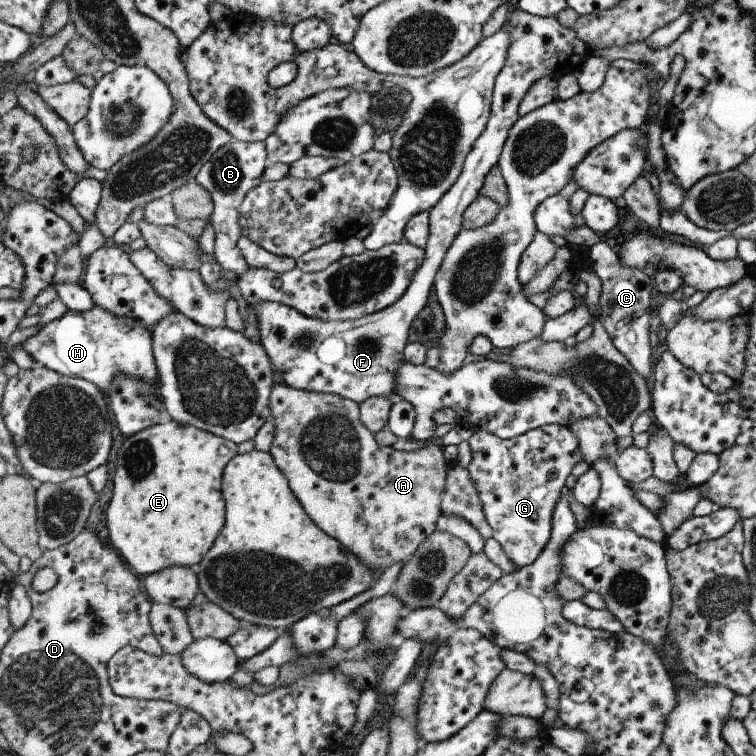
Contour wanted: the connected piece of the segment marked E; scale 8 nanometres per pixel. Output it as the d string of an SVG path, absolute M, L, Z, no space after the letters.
M172 419L165 424L153 425L134 435L127 436L122 442L122 447L117 456L114 479L112 480L112 498L106 511L109 542L112 543L112 546L123 556L123 560L127 562L127 565L135 573L144 574L145 577L167 567L189 567L193 566L193 564L201 564L203 557L213 548L215 541L218 540L217 536L222 533L223 527L226 525L226 498L222 489L223 477L226 472L226 466L230 464L233 458L238 456L237 443L209 431L201 430L199 427L184 425Z

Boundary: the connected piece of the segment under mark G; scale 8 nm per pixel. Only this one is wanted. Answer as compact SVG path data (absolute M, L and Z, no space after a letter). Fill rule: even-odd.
M550 424L512 439L502 439L491 432L478 430L469 442L474 452L474 460L468 469L484 504L488 523L494 530L494 537L519 569L532 565L550 544L554 530L554 512L566 490L565 482L571 476L573 466L582 460L579 439L569 427Z

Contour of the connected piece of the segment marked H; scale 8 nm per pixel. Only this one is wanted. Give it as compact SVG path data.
M96 304L86 311L69 309L63 318L40 328L21 346L38 365L68 377L90 380L99 389L107 391L108 396L117 377L133 377L160 388L153 332L137 319L114 315L101 305Z

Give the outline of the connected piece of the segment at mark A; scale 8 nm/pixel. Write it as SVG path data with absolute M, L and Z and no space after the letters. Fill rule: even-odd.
M276 372L276 385L274 392L270 396L270 405L272 408L272 416L275 417L276 435L273 441L270 453L275 457L275 462L283 474L287 475L290 480L290 487L311 515L311 518L323 529L327 534L338 538L351 552L354 552L364 563L367 563L372 569L379 574L385 568L401 561L403 565L409 561L409 558L417 552L417 549L425 542L435 531L438 530L438 520L443 516L442 498L446 492L446 484L448 479L448 466L450 462L446 459L445 448L435 440L424 442L413 452L400 451L393 446L385 446L379 442L378 434L371 432L360 417L360 403L351 399L340 397L333 393L318 393L315 391L304 391L303 389L294 389L284 382L281 374Z

